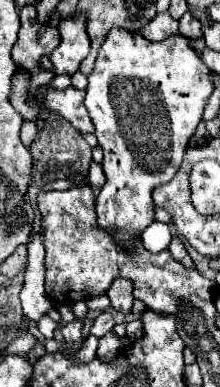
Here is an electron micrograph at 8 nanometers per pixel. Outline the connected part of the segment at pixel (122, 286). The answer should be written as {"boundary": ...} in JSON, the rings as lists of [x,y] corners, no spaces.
{"boundary":[[[116,278],[116,282],[112,282],[110,290],[106,292],[106,296],[112,302],[112,308],[122,312],[122,314],[130,314],[132,310],[132,282],[128,282],[126,278]]]}

